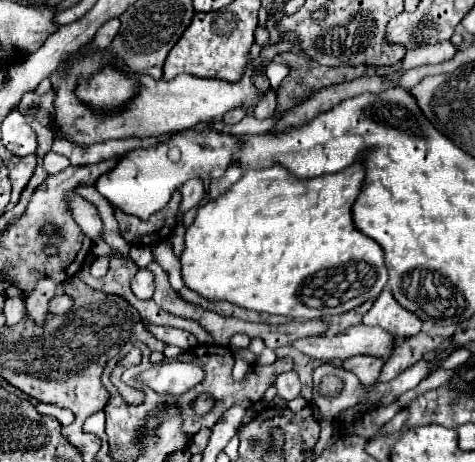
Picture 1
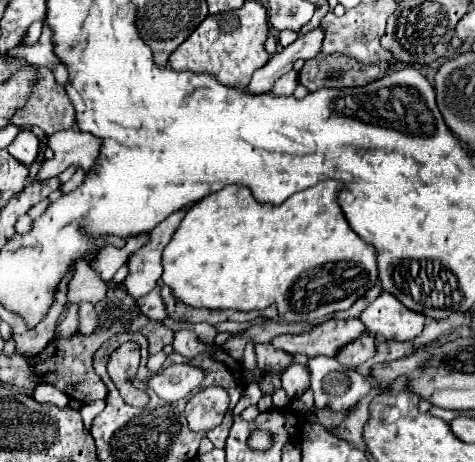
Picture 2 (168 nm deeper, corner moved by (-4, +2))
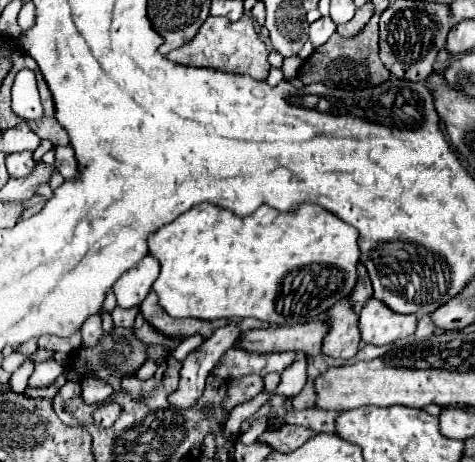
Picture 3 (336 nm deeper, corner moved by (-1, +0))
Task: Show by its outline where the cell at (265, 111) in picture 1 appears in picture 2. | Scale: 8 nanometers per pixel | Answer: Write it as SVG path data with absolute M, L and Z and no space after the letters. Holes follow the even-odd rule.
M290 70L290 72L286 72L286 74L274 84L272 92L274 92L276 96L278 96L278 94L290 96L290 94L296 90L296 86L298 86L298 74L296 74L296 70Z

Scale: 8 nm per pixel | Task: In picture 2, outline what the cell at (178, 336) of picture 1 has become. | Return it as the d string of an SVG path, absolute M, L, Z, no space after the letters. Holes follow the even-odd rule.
M180 330L180 332L176 332L172 346L174 346L174 350L176 350L178 354L182 354L186 360L192 360L194 356L212 350L212 346L202 344L192 330Z

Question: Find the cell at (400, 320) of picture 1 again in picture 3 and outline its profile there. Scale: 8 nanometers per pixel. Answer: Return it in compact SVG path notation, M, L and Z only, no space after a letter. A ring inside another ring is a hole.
M369 298L359 314L361 338L367 344L383 346L407 338L417 328L415 314L397 314L377 298Z

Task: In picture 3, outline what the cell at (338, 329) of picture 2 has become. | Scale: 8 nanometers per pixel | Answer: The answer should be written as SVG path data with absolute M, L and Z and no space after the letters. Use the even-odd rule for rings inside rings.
M307 322L297 326L249 330L241 334L239 348L249 352L259 352L259 354L287 350L287 352L315 358L321 354L323 338L327 336L327 330L329 330L327 322Z

